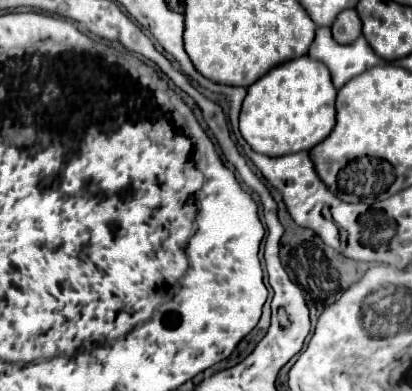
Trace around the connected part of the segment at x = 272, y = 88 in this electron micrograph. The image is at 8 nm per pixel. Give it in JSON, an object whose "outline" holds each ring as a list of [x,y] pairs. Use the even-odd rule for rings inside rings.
{"outline":[[[309,56],[283,62],[247,88],[239,116],[241,136],[255,152],[267,156],[311,150],[335,126],[335,96],[337,90],[323,62]]]}

